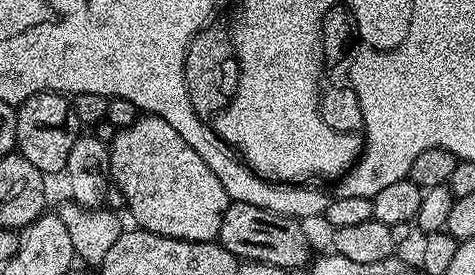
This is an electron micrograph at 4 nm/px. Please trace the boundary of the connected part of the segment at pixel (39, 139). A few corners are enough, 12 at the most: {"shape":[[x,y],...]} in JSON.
{"shape":[[35,94],[16,110],[18,153],[60,174],[81,137],[63,94]]}

